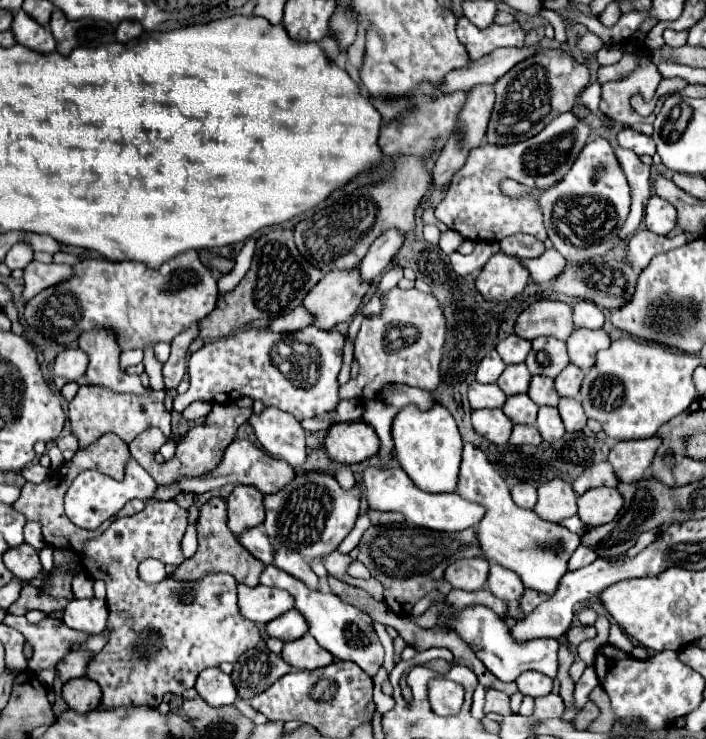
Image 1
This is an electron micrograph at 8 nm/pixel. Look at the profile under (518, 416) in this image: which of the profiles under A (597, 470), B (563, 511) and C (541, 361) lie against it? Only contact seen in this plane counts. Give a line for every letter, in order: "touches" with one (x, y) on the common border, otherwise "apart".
A: apart
B: apart
C: apart

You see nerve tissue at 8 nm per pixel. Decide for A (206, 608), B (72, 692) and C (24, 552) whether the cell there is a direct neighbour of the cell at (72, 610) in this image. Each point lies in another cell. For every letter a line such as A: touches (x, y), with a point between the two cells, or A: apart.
A: touches (108, 614)
B: apart
C: apart

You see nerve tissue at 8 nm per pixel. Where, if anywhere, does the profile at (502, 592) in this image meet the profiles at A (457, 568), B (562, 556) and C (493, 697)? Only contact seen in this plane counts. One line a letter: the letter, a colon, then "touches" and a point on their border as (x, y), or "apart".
A: touches (488, 574)
B: touches (510, 570)
C: apart

